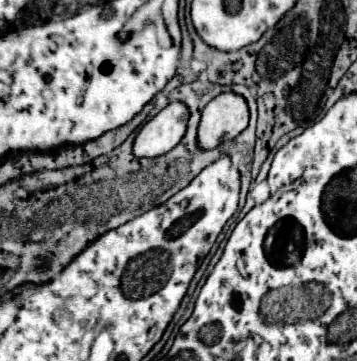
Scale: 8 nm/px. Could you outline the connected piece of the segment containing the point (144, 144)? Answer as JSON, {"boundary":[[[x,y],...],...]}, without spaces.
{"boundary":[[[170,102],[152,120],[148,120],[134,140],[138,158],[156,158],[170,152],[186,134],[190,110],[184,102]]]}

